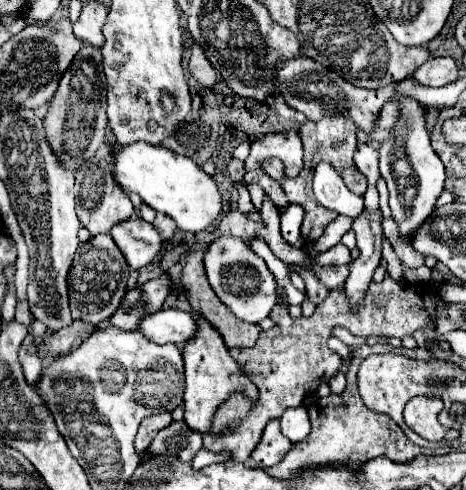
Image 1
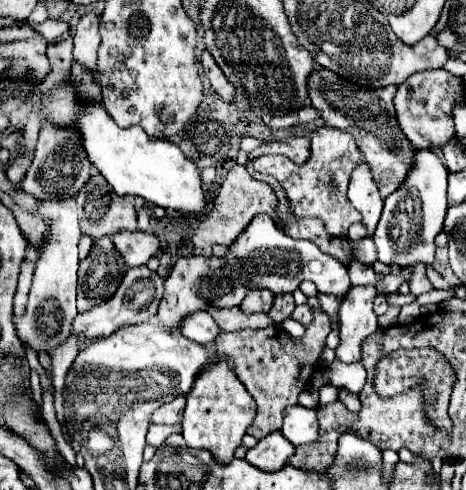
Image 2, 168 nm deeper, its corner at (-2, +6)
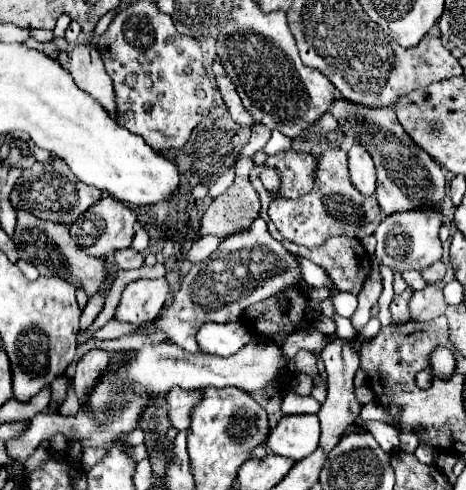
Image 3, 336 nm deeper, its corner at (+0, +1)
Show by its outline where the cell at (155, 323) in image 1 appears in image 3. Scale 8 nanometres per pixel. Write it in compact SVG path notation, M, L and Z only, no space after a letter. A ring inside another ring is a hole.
M242 321L234 323L204 323L200 327L196 341L200 351L214 353L220 357L230 357L242 349L252 339L252 331Z

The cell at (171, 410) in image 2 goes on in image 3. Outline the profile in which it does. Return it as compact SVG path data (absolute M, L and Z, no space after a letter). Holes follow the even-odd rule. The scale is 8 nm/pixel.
M174 387L168 395L168 421L178 431L186 431L190 427L190 411L200 401L202 391L184 391Z

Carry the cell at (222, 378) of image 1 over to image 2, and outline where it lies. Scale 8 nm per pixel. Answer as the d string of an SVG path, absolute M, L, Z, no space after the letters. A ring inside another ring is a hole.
M226 360L214 362L210 370L204 370L196 378L186 398L188 404L182 422L182 436L186 438L186 444L190 448L208 450L220 464L232 462L234 450L242 444L242 438L246 436L246 430L252 426L256 416L256 402L246 392L242 382L238 382L234 370L230 370Z

